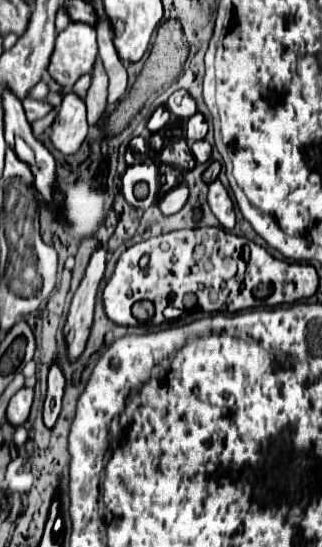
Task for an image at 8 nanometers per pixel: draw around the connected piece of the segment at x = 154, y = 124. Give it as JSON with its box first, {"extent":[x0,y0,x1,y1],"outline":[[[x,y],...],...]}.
{"extent":[147,106,171,133],"outline":[[[159,106],[159,108],[153,112],[153,116],[148,120],[147,128],[151,130],[151,133],[156,133],[159,128],[163,128],[163,126],[167,124],[169,116],[171,116],[171,112],[169,112],[165,106]]]}

